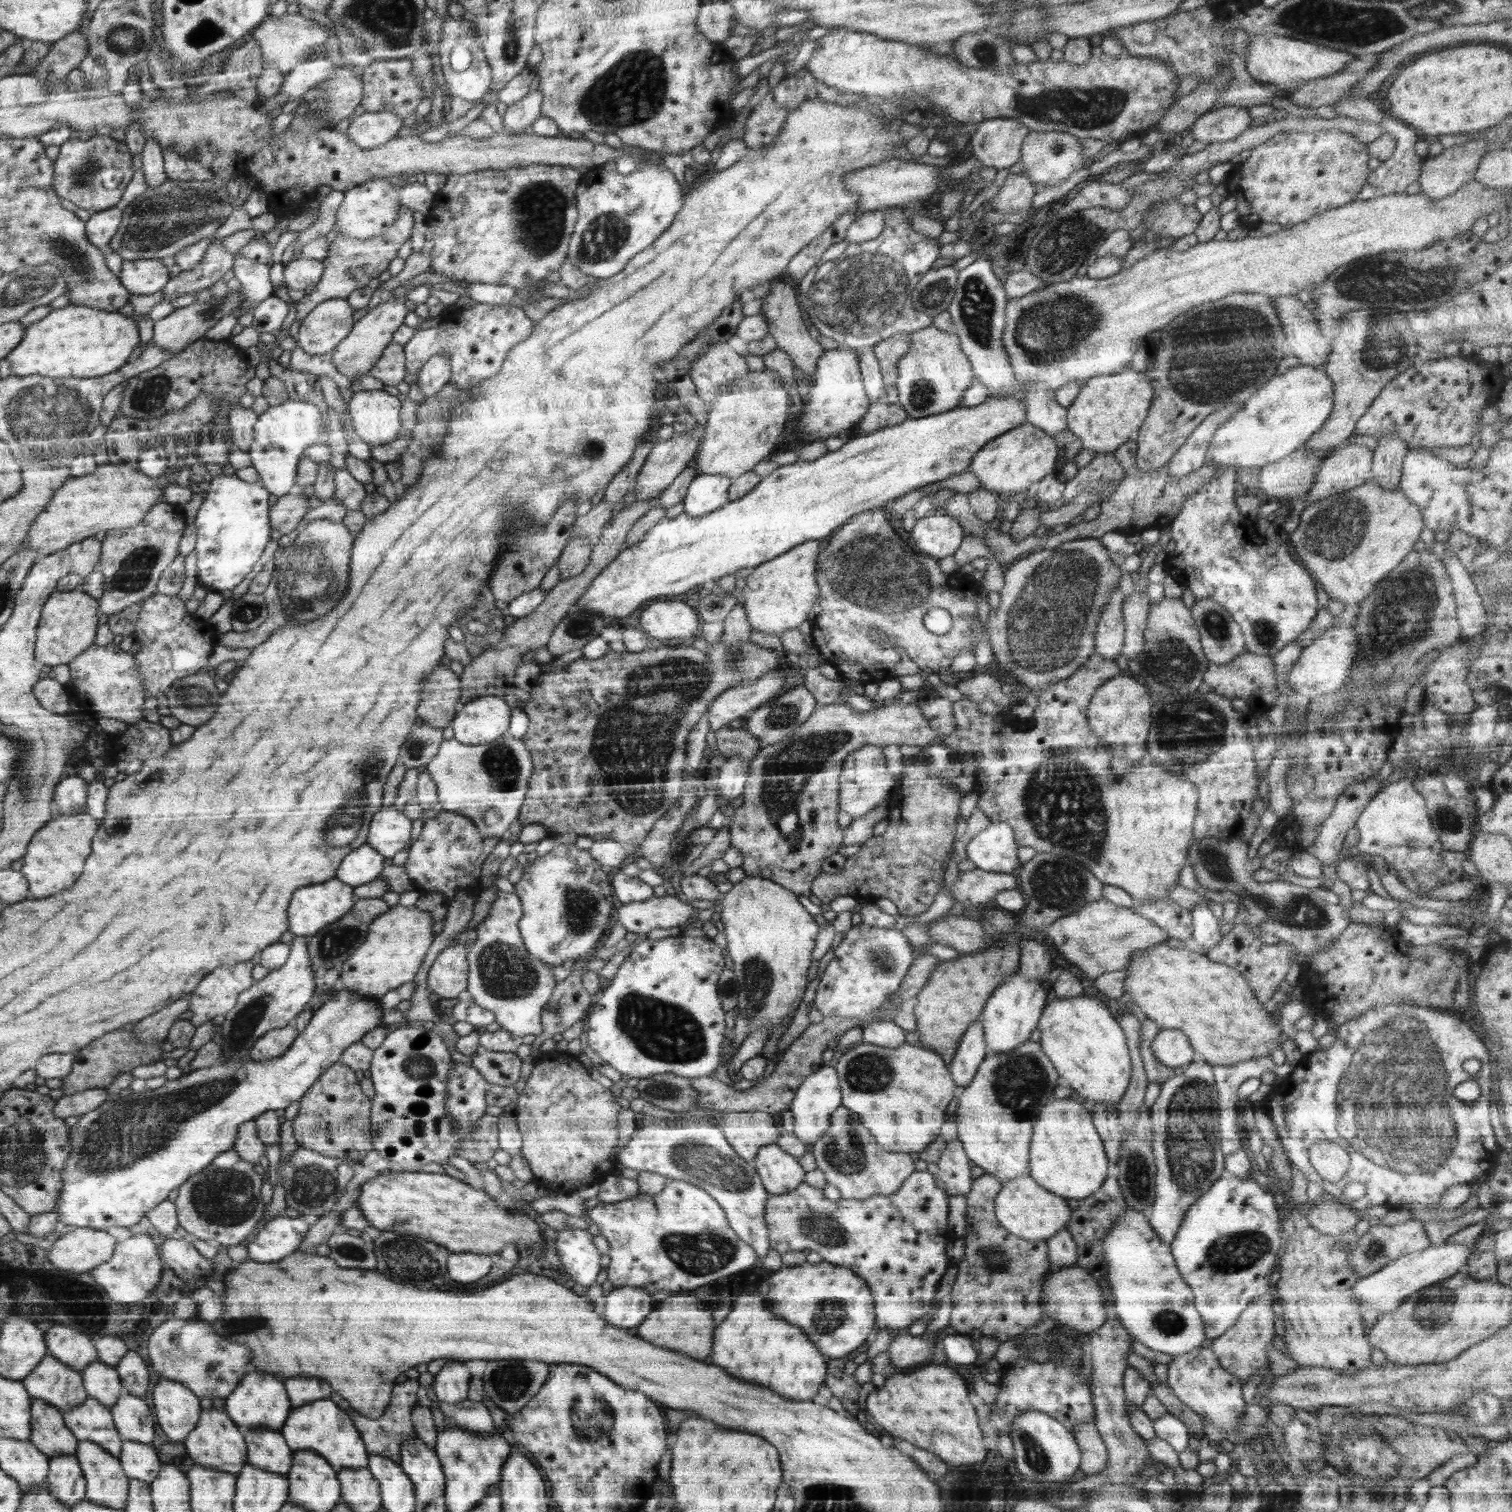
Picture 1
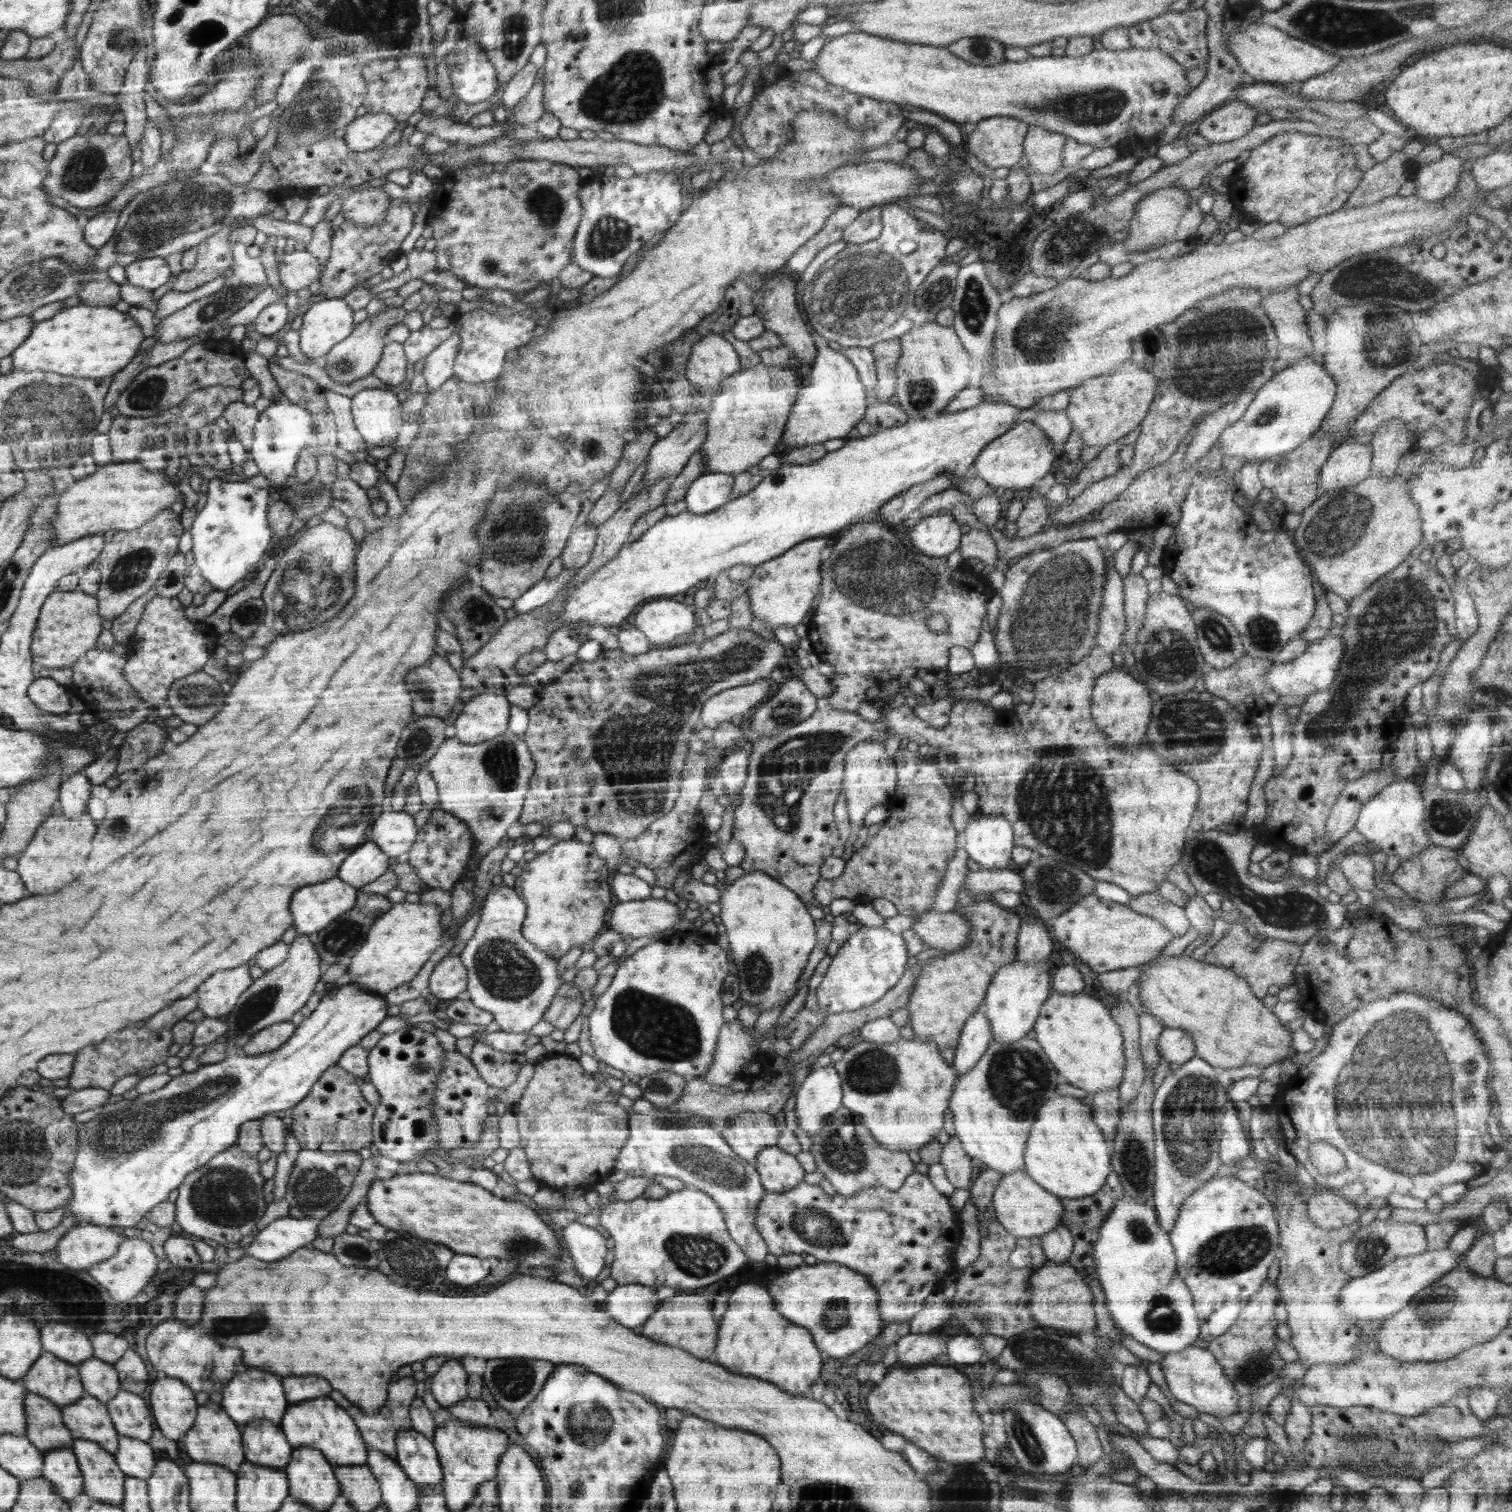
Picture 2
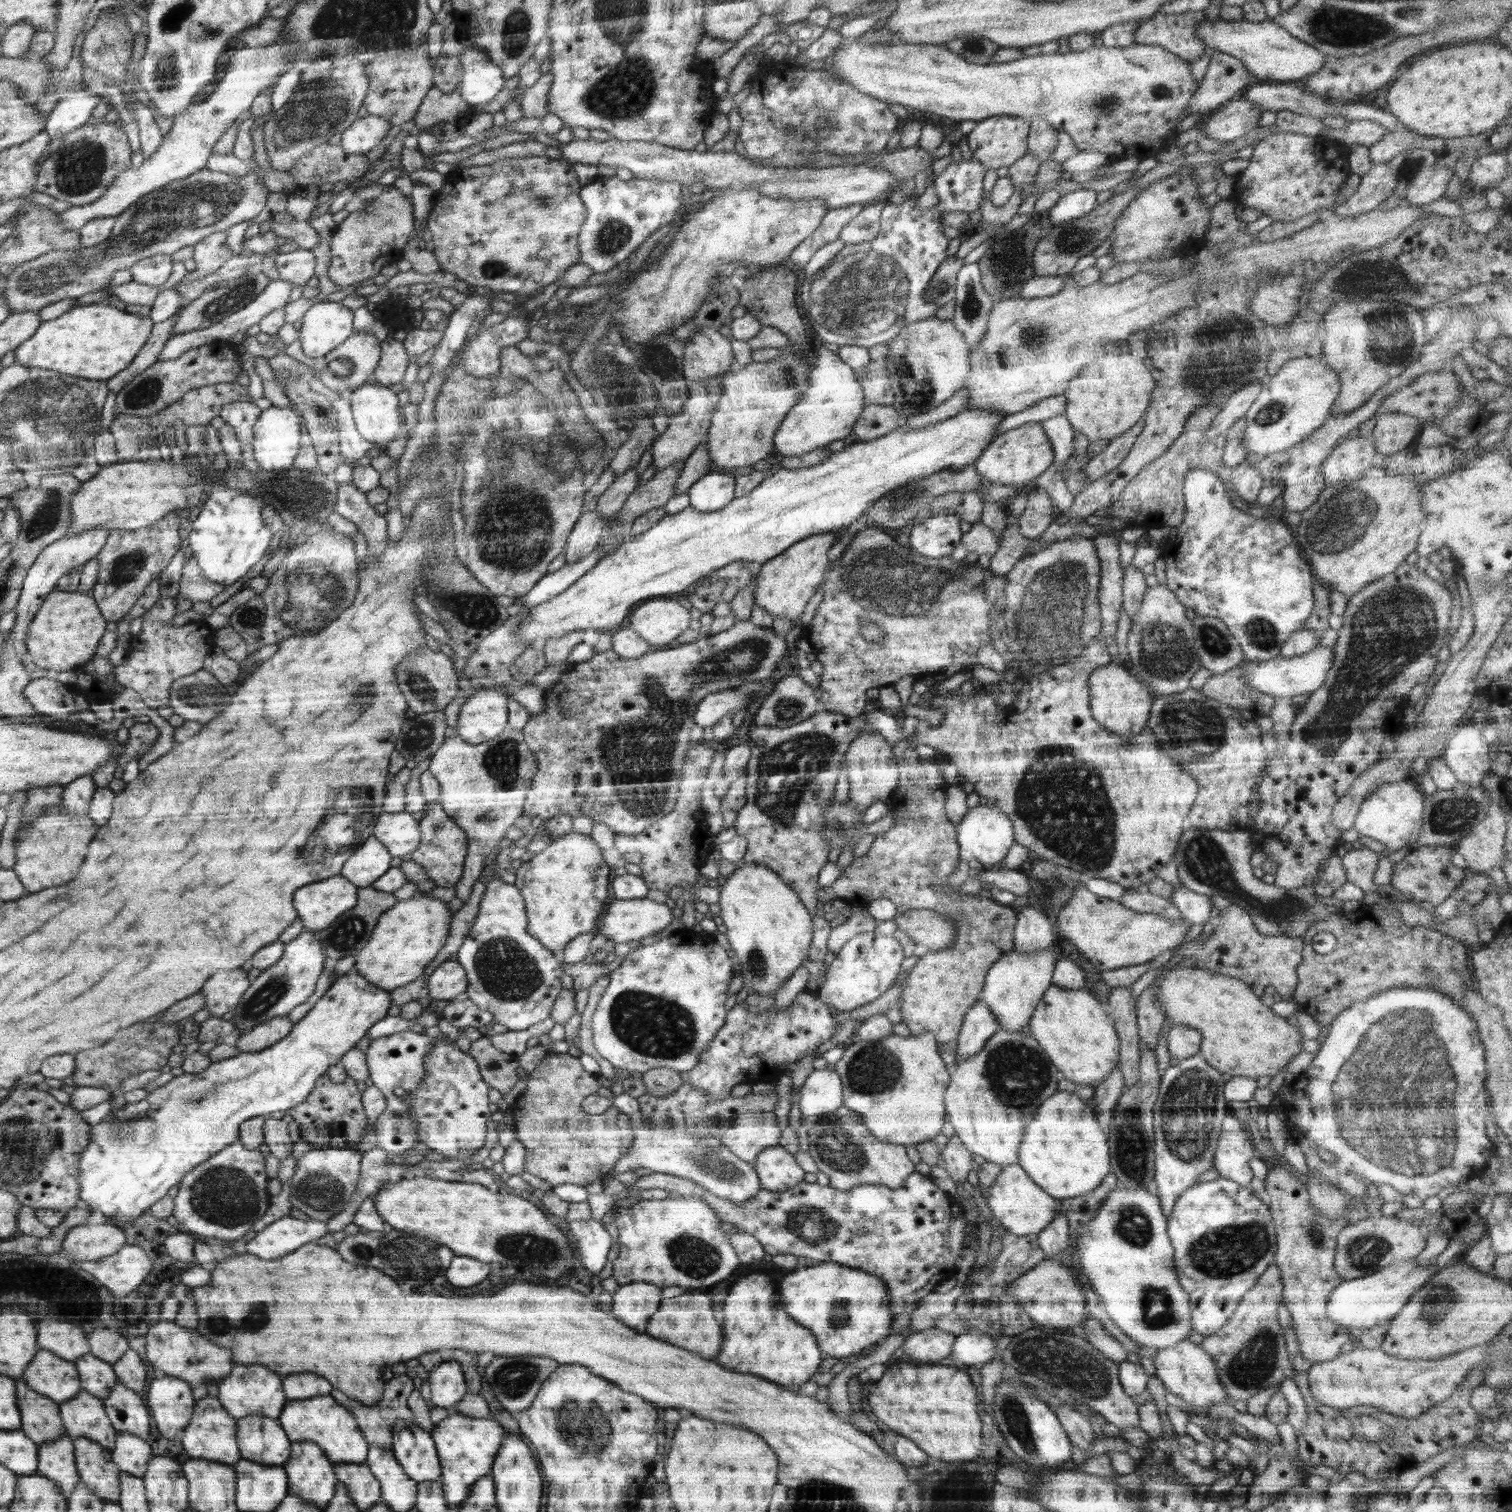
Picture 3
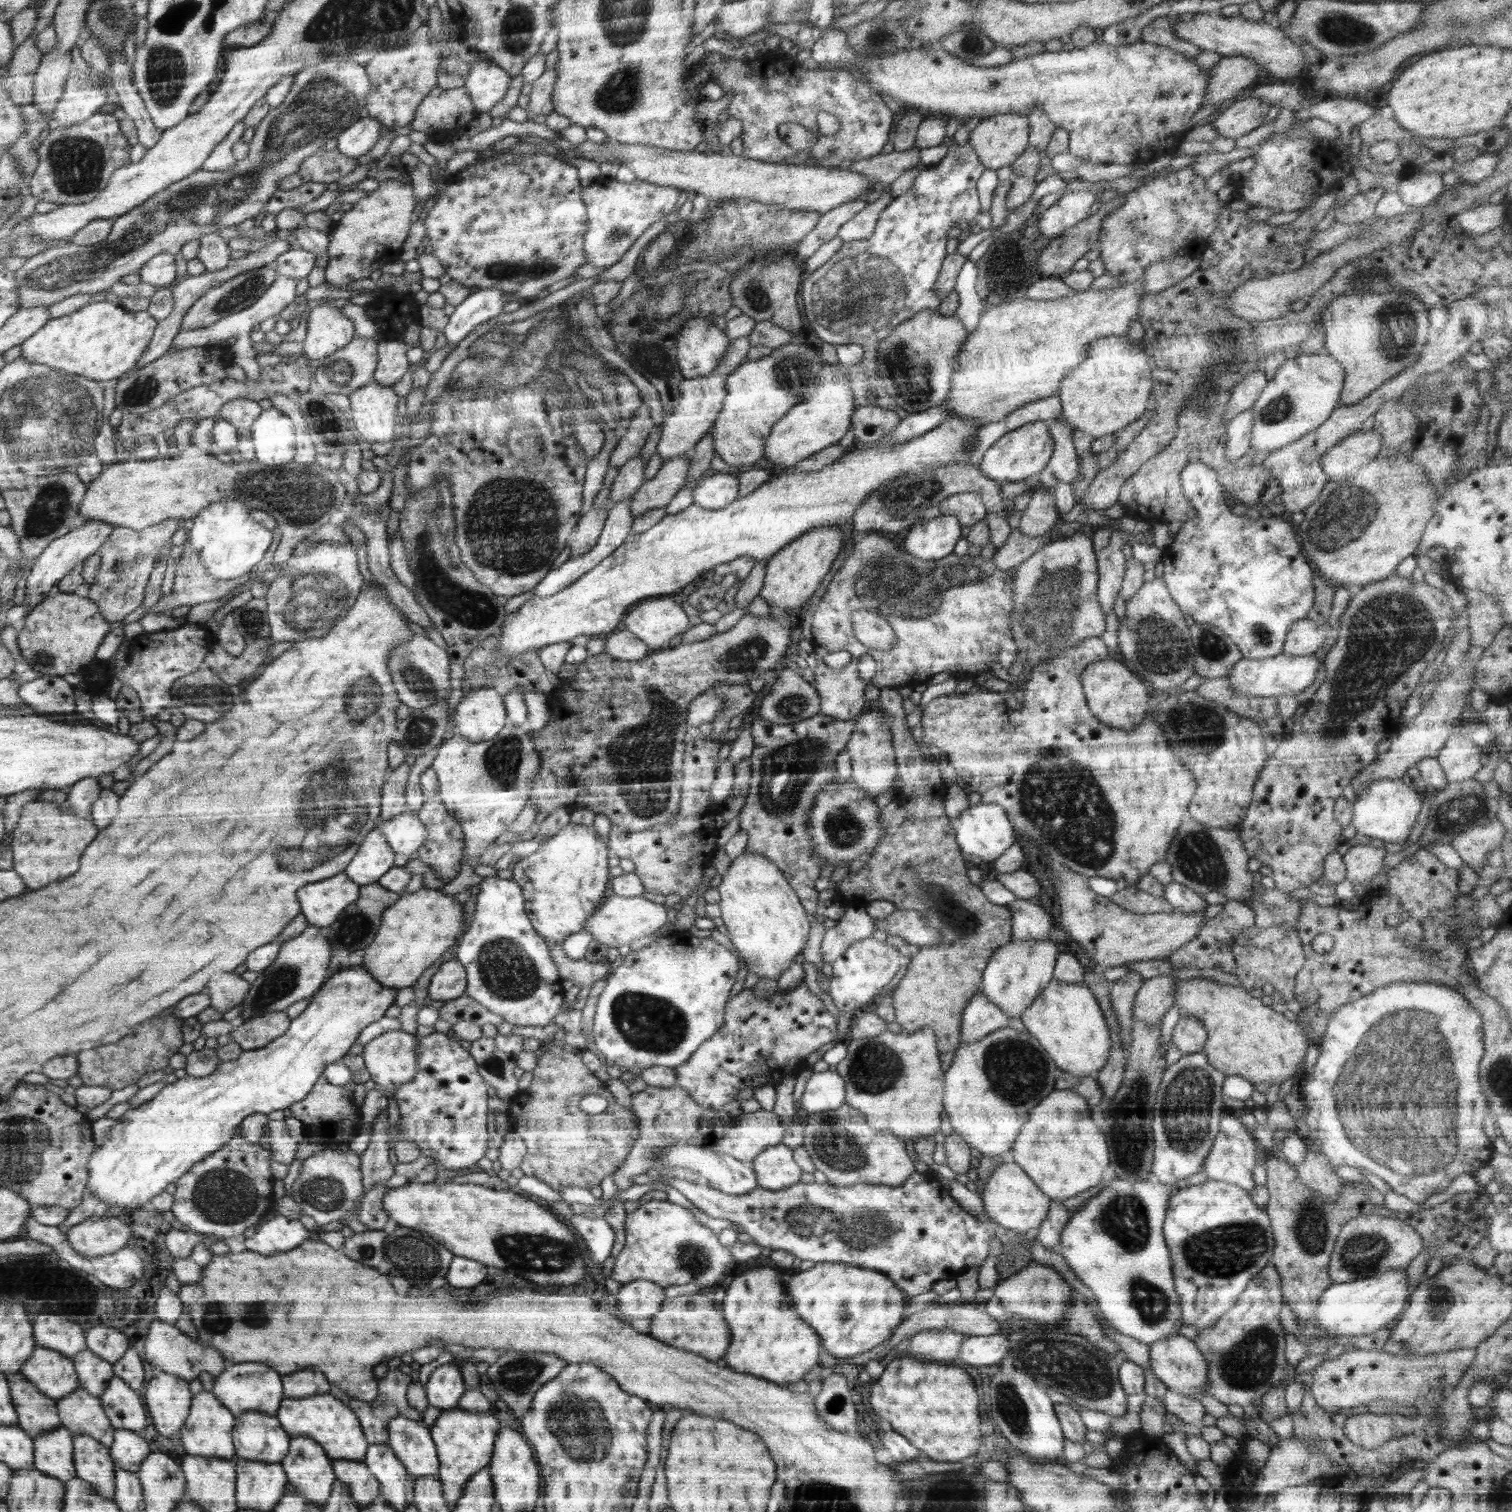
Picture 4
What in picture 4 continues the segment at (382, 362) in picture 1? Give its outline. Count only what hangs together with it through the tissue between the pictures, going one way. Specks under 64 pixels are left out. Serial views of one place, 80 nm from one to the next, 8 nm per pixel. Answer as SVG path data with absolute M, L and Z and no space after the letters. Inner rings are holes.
M400 339L378 340L378 362L372 381L393 386L406 374L406 342Z

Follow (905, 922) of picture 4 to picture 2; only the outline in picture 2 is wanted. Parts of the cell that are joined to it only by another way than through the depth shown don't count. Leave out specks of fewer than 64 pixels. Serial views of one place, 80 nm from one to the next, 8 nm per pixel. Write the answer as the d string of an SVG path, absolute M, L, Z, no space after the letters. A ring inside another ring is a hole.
M928 909L916 916L916 922L910 926L923 943L931 948L952 953L969 941L969 922L954 911L934 912Z

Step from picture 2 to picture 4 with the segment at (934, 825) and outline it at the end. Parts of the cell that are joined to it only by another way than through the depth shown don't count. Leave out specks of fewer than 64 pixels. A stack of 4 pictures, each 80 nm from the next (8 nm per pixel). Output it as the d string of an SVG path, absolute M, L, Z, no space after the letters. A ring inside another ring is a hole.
M921 756L916 757L902 757L898 759L898 776L900 779L900 790L895 794L895 800L899 803L902 808L907 810L906 820L894 831L892 834L885 834L878 843L878 846L874 849L871 854L868 863L865 867L862 867L860 871L856 873L848 873L848 875L840 882L834 884L834 891L836 892L836 899L840 899L850 905L862 906L865 908L871 902L876 900L889 900L894 903L897 910L916 910L918 911L925 923L934 930L940 933L941 939L937 945L934 946L923 946L917 953L913 953L906 957L910 958L910 963L907 967L904 977L900 980L896 988L889 994L889 1002L893 1005L895 1010L895 1021L900 1024L903 1028L904 1033L911 1033L918 1031L921 1028L928 1027L933 1030L935 1039L937 1042L939 1057L943 1072L945 1073L950 1068L952 1059L954 1058L955 1052L959 1047L961 1040L961 1016L964 1012L966 1003L980 990L981 982L983 979L983 972L991 959L992 954L997 948L1003 947L1010 939L1013 938L1013 932L1011 931L1012 926L1012 913L1006 905L994 904L991 900L986 899L984 894L979 890L974 883L970 882L967 875L968 862L967 857L962 853L962 850L957 845L954 837L954 826L950 825L950 818L946 814L944 808L944 799L947 789L947 785L944 782L944 776L940 774L940 768L936 763L932 763L932 760L924 760Z

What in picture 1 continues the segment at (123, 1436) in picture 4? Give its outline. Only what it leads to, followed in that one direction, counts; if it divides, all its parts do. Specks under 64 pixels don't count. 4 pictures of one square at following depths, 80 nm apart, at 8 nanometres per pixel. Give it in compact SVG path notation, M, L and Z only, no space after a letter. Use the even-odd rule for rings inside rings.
M123 1441L119 1460L123 1471L130 1479L140 1479L151 1483L162 1466L152 1445L134 1441Z

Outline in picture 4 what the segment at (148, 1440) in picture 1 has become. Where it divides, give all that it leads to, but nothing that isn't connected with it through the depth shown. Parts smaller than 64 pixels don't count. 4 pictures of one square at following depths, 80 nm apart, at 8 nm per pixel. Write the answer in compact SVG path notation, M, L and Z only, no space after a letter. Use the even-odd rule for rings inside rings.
M114 1375L98 1397L102 1401L112 1428L143 1434L148 1426L148 1414L136 1390Z

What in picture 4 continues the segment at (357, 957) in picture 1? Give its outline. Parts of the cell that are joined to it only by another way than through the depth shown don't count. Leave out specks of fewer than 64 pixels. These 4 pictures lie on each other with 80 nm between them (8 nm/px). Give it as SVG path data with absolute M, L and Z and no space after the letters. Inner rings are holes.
M422 888L414 894L401 894L382 916L375 939L364 949L364 960L361 964L380 984L397 989L412 986L427 968L457 943L457 938L464 928L464 905L458 902L455 896L443 894L438 889Z

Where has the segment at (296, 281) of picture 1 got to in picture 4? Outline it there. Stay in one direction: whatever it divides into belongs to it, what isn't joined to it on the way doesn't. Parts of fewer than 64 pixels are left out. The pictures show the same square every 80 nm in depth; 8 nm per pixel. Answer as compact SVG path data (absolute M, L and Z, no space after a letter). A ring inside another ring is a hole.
M295 245L275 259L273 265L278 277L294 278L300 281L307 278L315 267L316 256L305 248Z

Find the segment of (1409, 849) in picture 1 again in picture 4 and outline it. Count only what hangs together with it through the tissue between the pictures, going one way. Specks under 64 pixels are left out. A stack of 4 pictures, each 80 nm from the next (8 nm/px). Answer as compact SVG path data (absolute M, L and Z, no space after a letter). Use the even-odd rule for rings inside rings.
M1406 779L1375 780L1360 791L1352 803L1351 824L1359 834L1379 838L1383 842L1403 844L1422 810L1422 803L1421 792L1415 791Z

